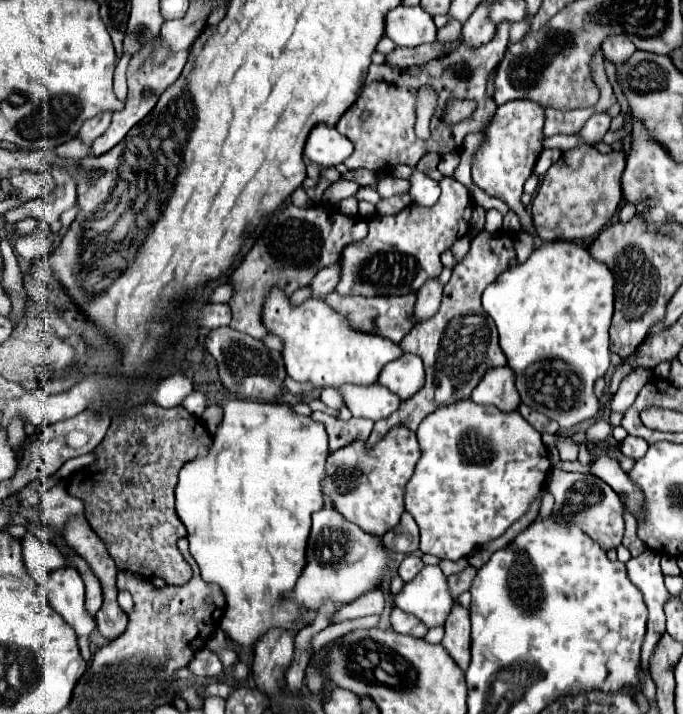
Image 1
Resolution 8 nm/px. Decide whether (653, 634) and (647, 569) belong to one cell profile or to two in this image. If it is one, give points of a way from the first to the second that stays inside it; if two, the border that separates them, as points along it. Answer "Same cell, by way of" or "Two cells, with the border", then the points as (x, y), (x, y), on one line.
Same cell, by way of (654, 606)

